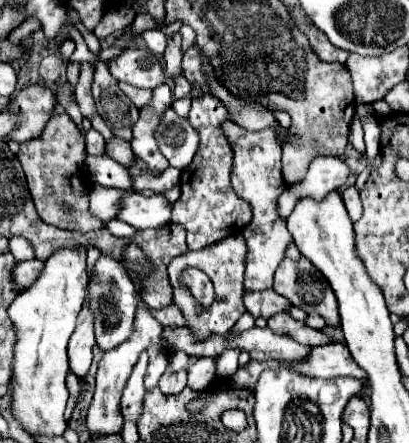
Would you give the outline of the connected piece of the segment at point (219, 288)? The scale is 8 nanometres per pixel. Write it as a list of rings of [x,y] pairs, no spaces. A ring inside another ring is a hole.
[[[235,233],[231,237],[225,237],[223,241],[217,241],[215,245],[209,245],[201,251],[187,251],[179,257],[175,257],[168,265],[169,281],[173,287],[173,300],[175,304],[185,315],[185,325],[189,329],[195,329],[195,333],[199,333],[199,337],[209,337],[211,333],[223,335],[227,331],[231,331],[231,327],[239,321],[239,317],[245,313],[243,309],[243,273],[245,273],[245,253],[247,253],[247,245],[245,245],[245,237],[241,233]],[[185,267],[197,267],[201,271],[205,271],[209,275],[209,279],[215,285],[217,297],[221,297],[221,301],[215,301],[209,309],[203,309],[191,297],[188,290],[180,283],[180,274]]]

